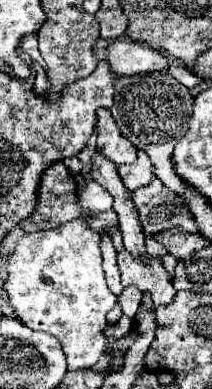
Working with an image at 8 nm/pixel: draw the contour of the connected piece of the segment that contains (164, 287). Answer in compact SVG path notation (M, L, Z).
M126 250L118 252L118 266L122 272L122 284L124 286L136 286L142 292L148 292L152 296L154 306L160 304L168 304L176 290L166 274L166 270L162 268L162 258L152 258L148 266L144 266L144 262L134 260L134 256L130 256Z

